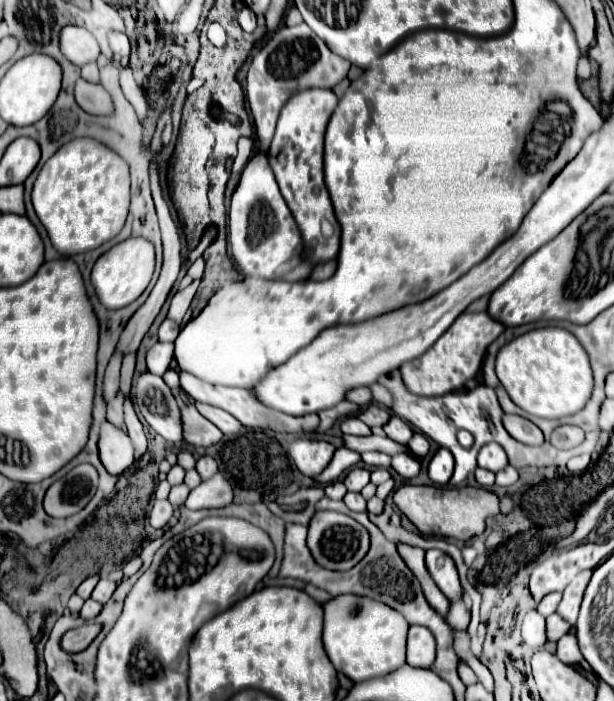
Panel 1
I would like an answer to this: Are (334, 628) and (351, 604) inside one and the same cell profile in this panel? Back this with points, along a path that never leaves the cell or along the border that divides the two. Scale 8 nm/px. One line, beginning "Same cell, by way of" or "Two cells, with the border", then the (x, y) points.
Same cell, by way of (339, 616)

